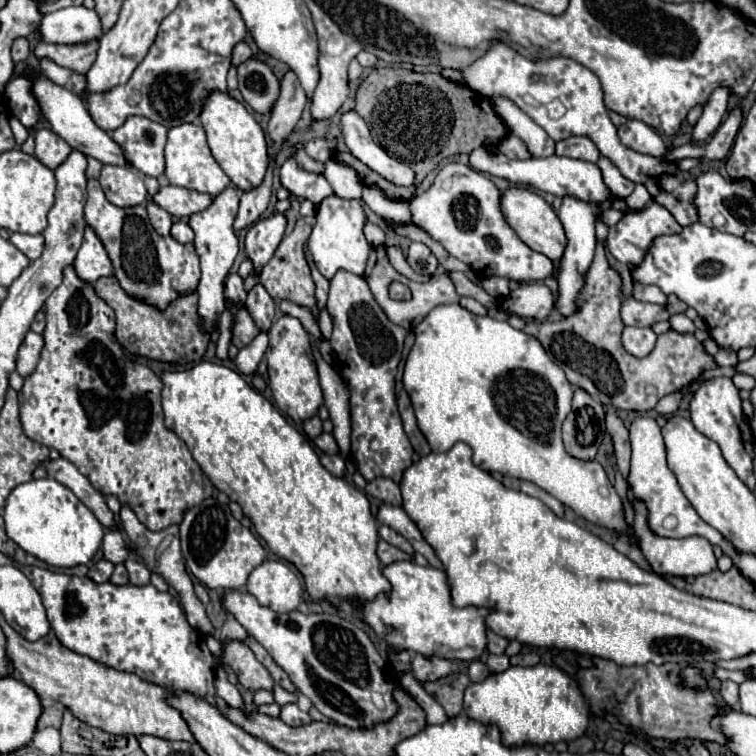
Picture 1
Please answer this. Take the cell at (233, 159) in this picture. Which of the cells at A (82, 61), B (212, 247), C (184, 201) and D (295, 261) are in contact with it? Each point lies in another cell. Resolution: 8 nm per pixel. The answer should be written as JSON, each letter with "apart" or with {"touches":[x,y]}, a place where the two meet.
{"A":"apart","B":{"touches":[236,187]},"C":"apart","D":"apart"}

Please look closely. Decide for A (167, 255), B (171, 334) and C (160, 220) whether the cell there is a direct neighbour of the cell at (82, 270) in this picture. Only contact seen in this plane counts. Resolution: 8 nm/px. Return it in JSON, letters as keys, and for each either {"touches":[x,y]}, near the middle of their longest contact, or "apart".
{"A":{"touches":[104,247]},"B":{"touches":[100,277]},"C":"apart"}

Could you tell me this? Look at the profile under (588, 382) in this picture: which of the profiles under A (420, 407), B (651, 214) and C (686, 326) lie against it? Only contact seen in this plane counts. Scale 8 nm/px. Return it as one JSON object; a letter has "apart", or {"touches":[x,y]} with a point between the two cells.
{"A":{"touches":[548,357]},"B":{"touches":[606,249]},"C":{"touches":[680,332]}}

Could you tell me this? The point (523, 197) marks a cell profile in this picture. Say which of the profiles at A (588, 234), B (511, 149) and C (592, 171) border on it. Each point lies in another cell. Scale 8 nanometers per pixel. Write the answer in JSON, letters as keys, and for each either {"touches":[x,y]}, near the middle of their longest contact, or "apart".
{"A":{"touches":[564,234]},"B":"apart","C":{"touches":[527,187]}}

